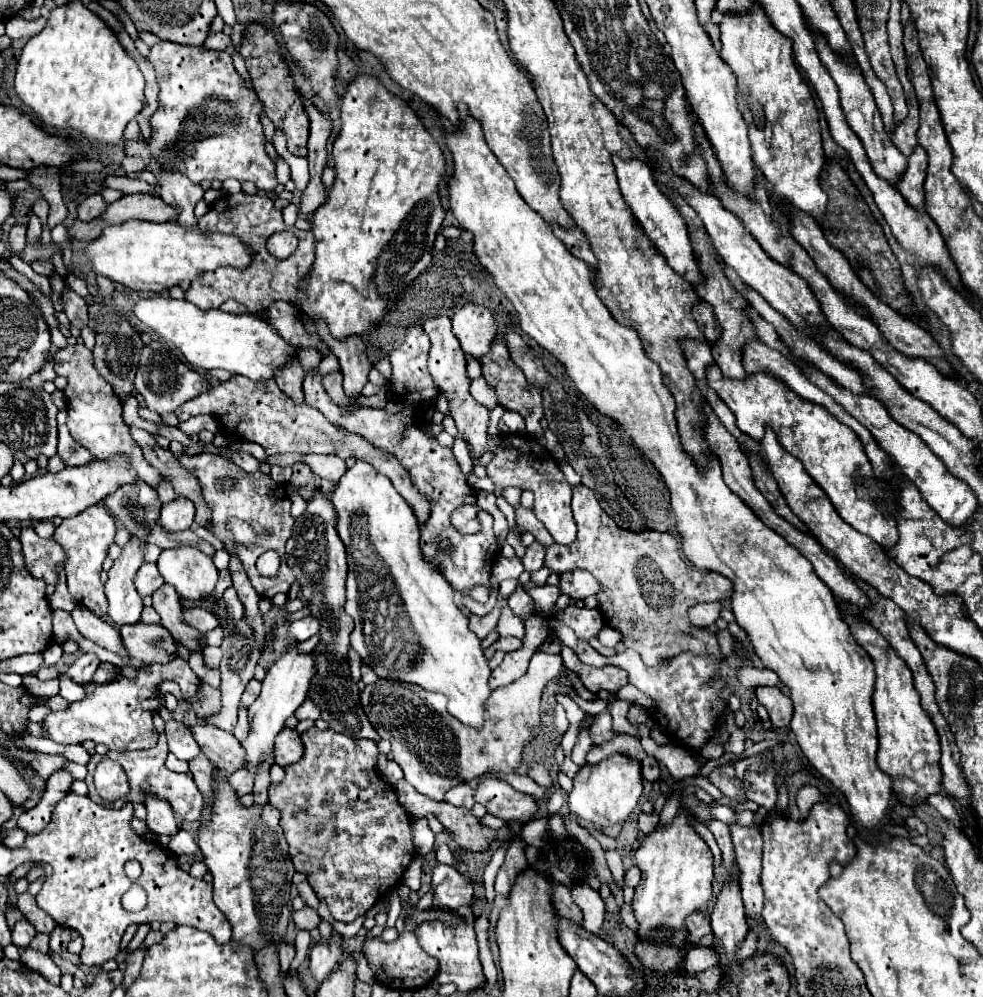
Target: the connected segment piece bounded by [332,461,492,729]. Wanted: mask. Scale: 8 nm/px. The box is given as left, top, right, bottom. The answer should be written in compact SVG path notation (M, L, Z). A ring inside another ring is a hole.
M356 461L352 469L348 469L342 477L340 483L332 495L332 505L336 509L336 531L346 547L346 555L348 555L348 581L346 581L346 613L354 617L356 621L356 629L352 633L352 647L354 651L362 657L362 661L366 665L370 665L374 669L374 673L378 677L386 677L386 679L398 679L398 681L406 681L406 683L414 683L420 685L426 691L436 691L448 697L448 713L454 715L458 721L462 721L468 727L474 729L482 729L484 725L484 715L486 715L486 701L492 693L488 679L490 679L490 667L488 667L488 659L484 657L484 647L482 647L482 639L470 631L468 627L468 617L458 609L458 605L454 603L454 589L446 583L446 579L442 579L442 575L438 575L438 571L434 571L434 567L430 567L430 563L426 563L422 559L420 553L420 539L418 539L418 519L412 511L412 507L404 501L404 497L394 489L392 481L378 473L374 467L370 467L366 461Z

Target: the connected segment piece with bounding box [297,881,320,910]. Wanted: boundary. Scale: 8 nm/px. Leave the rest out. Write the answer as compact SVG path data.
M304 881L300 883L300 885L297 885L297 889L299 892L299 896L302 897L306 905L317 910L319 907L320 901L317 898L316 894L314 893L308 881Z

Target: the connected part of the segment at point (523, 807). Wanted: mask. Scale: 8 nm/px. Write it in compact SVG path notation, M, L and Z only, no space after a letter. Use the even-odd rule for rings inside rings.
M484 779L478 783L474 793L476 803L484 805L486 811L504 821L528 821L536 813L538 805L534 797L512 789L500 779Z

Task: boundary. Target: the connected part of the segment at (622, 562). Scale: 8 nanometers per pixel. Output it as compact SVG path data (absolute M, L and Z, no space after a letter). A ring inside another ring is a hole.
M574 485L572 493L572 511L578 525L576 541L570 545L548 545L544 565L554 573L574 569L590 571L600 583L600 593L596 595L598 611L606 623L622 635L626 647L642 655L644 663L658 665L662 659L682 651L720 655L716 635L692 625L688 609L696 603L729 599L734 593L732 581L720 573L700 571L690 565L682 555L676 535L622 529L600 507L592 489Z

